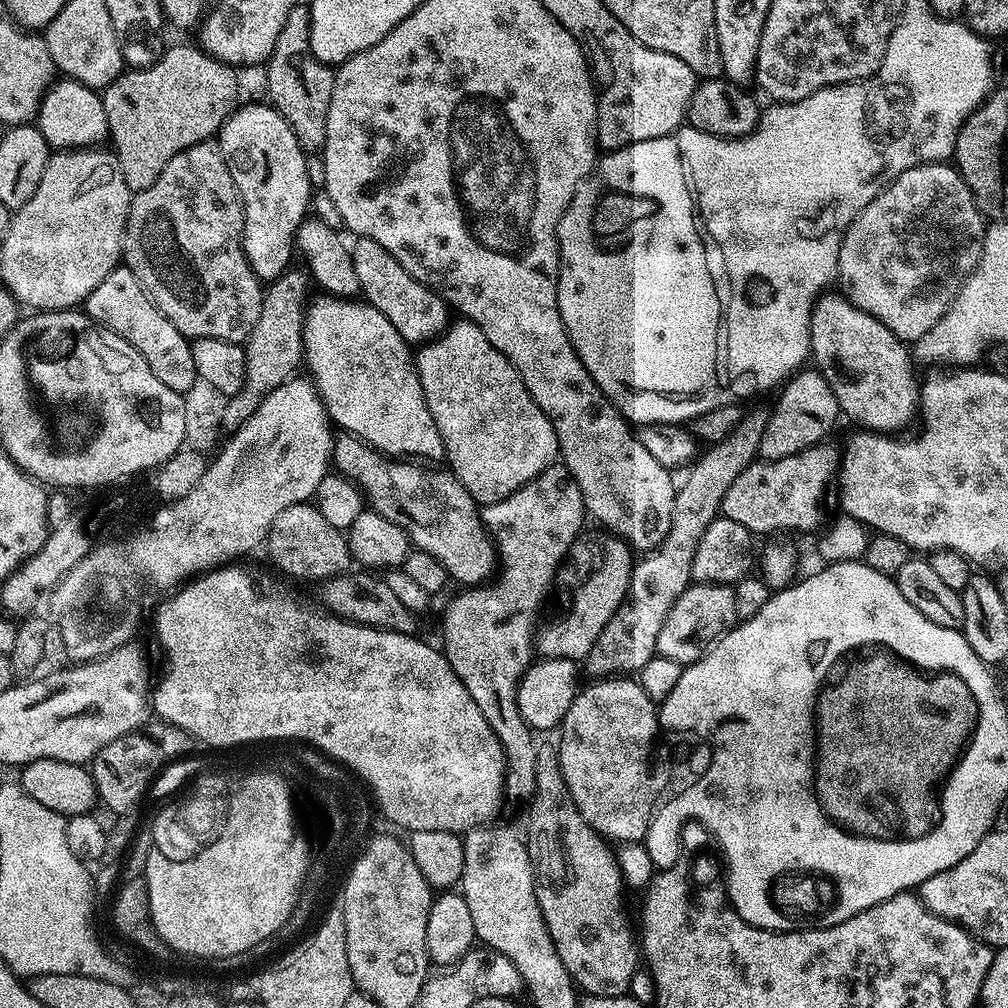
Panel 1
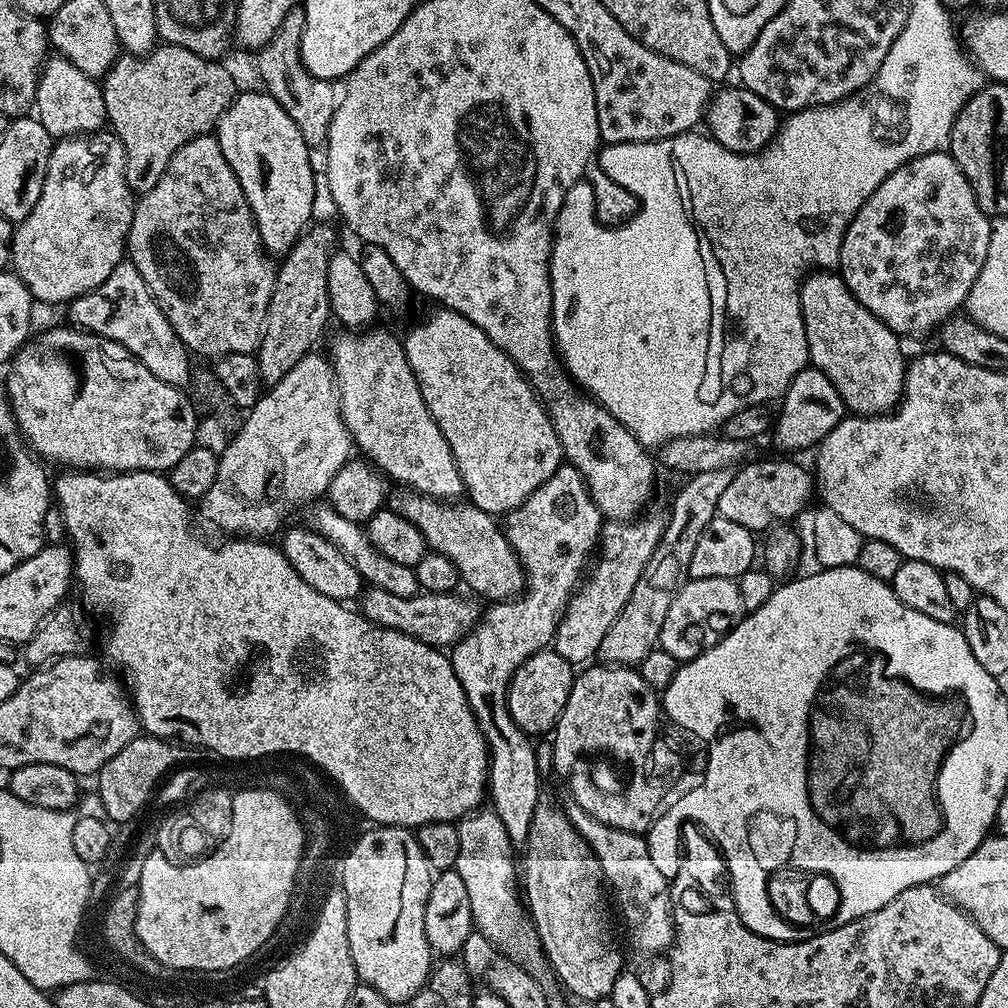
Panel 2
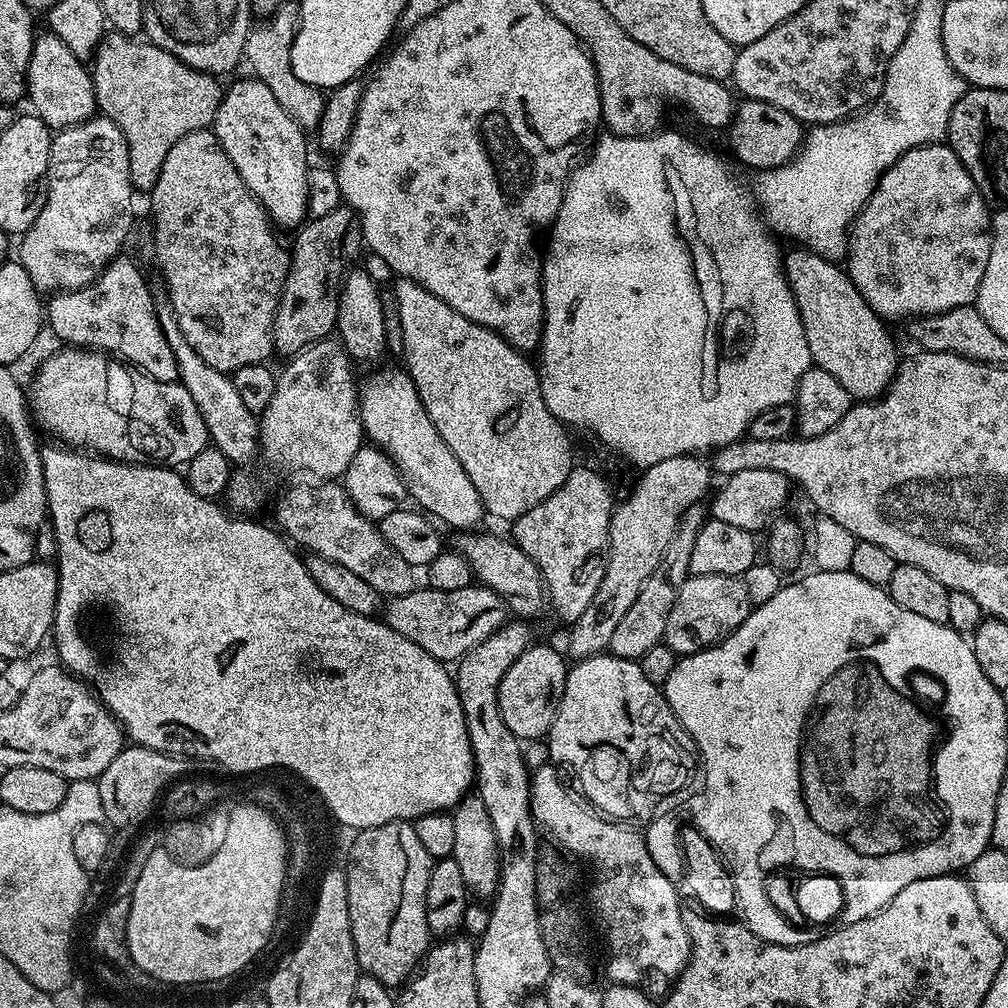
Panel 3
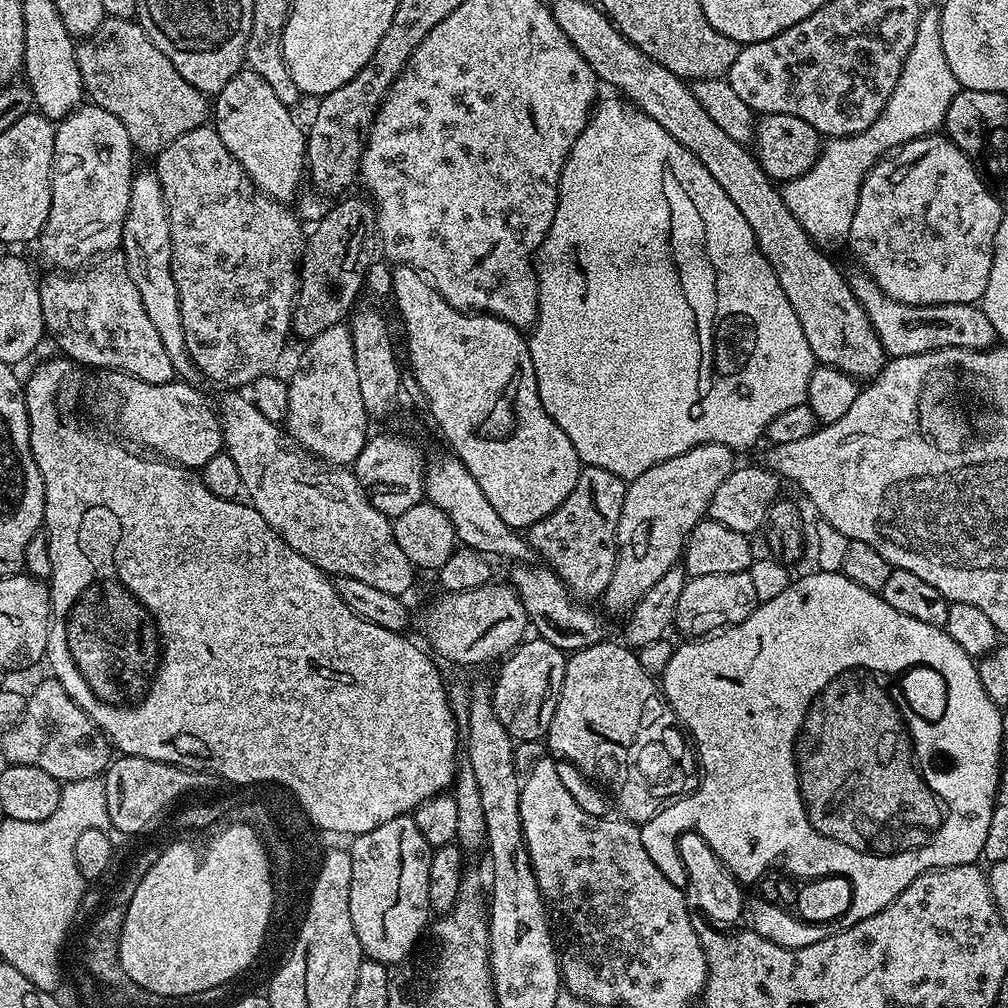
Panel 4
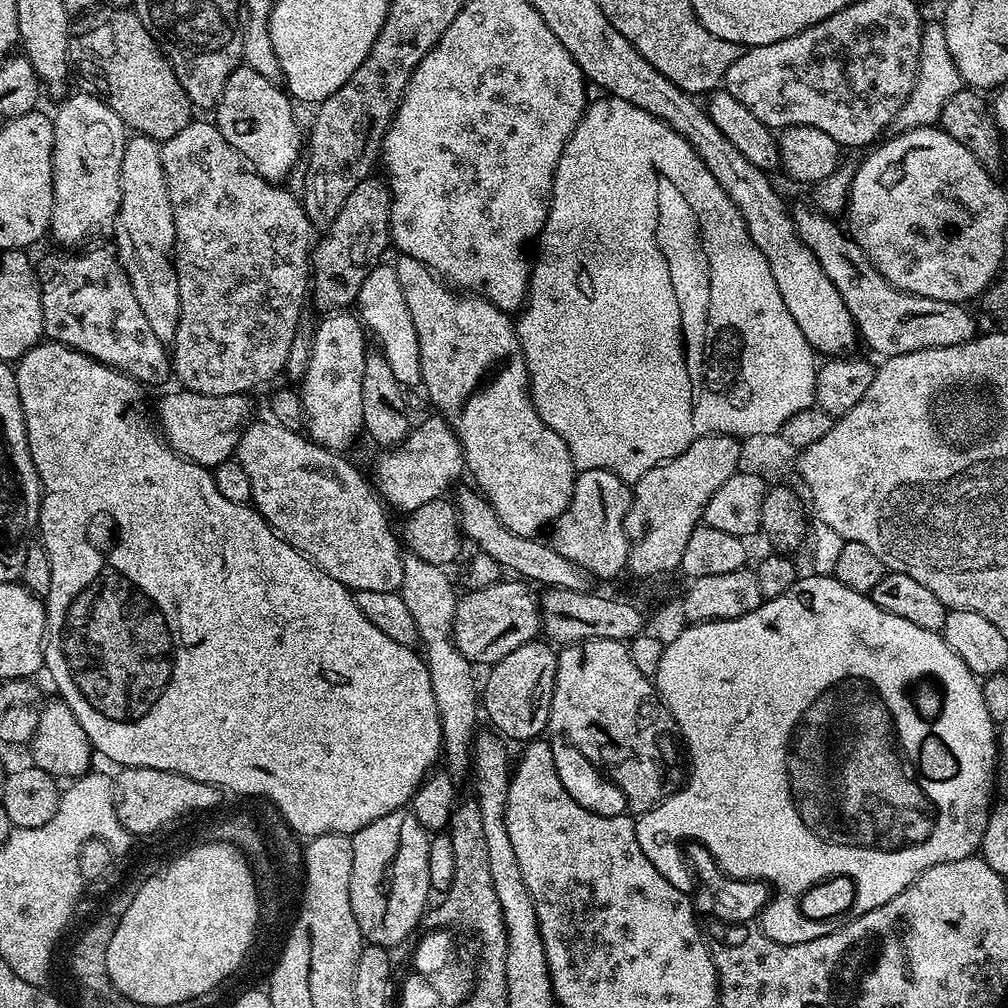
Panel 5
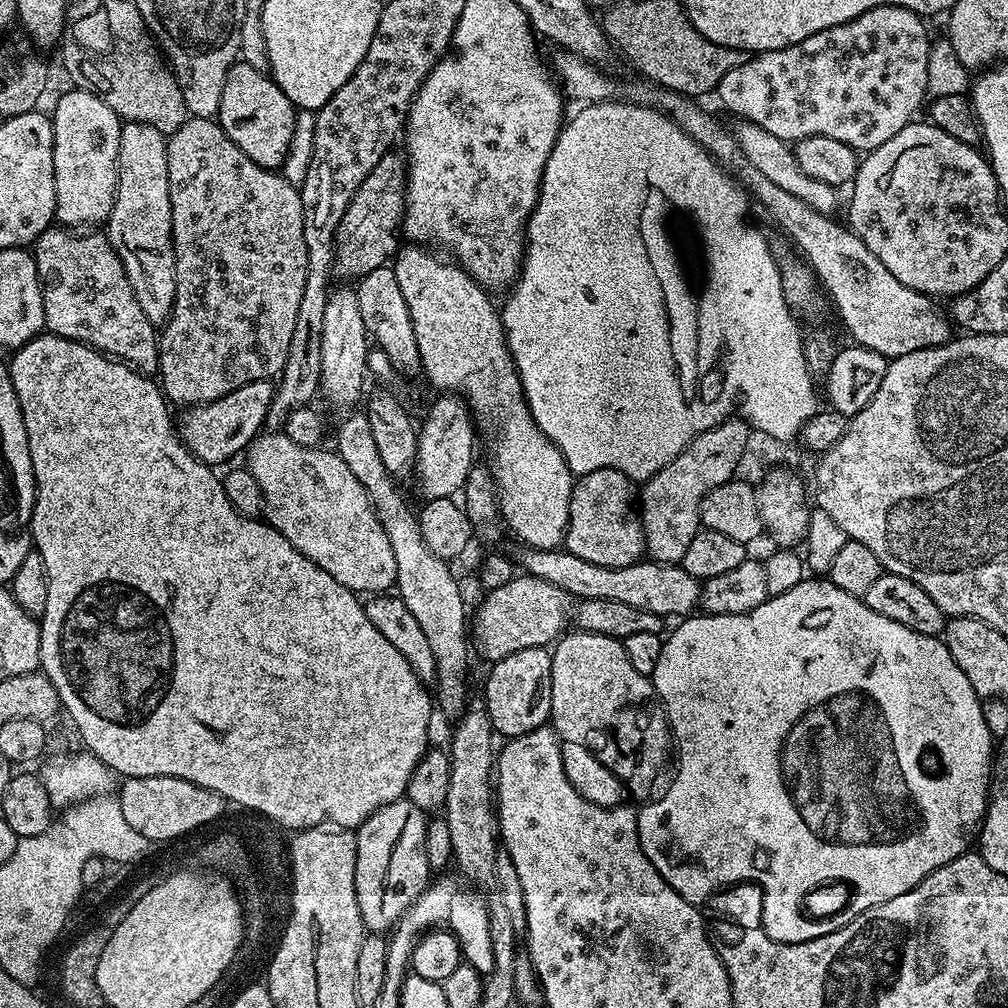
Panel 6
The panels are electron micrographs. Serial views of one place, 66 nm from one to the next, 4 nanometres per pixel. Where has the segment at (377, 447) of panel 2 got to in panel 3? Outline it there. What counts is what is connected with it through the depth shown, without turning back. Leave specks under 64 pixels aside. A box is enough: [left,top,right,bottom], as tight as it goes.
[358,367,486,530]

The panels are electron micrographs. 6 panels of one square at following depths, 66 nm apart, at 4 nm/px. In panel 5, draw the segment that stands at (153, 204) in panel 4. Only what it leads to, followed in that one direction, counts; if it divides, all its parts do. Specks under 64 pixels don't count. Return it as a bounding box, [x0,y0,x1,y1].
[114,134,180,346]

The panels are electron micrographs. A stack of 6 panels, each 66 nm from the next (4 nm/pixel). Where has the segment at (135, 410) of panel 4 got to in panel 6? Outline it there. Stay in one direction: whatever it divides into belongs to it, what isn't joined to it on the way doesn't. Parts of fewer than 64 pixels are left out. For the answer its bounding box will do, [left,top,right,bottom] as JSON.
[178,379,274,466]

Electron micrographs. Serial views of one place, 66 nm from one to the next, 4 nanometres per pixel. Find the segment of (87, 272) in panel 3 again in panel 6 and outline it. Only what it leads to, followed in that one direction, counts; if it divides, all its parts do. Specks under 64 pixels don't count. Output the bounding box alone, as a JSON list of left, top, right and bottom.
[50,87,122,230]

